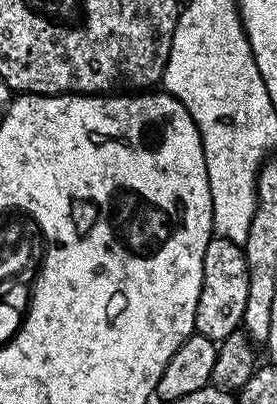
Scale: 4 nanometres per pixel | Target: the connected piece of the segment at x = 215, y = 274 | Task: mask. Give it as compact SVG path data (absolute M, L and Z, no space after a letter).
M212 237L205 245L201 293L197 297L195 331L210 339L221 341L240 330L245 317L245 300L249 297L249 269L240 244Z

